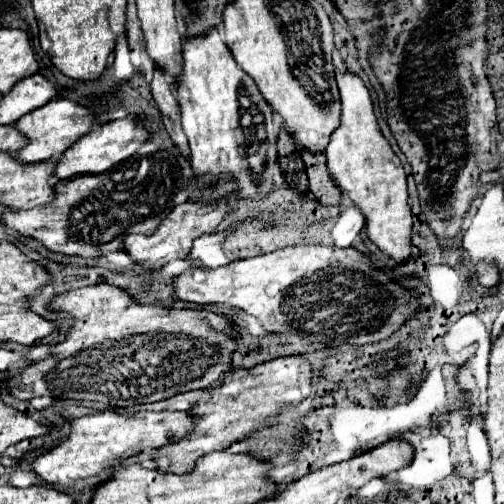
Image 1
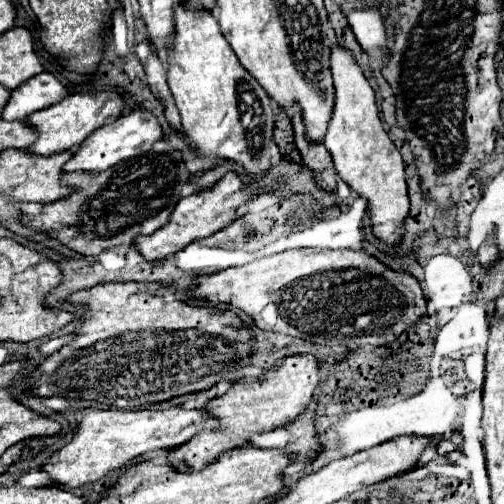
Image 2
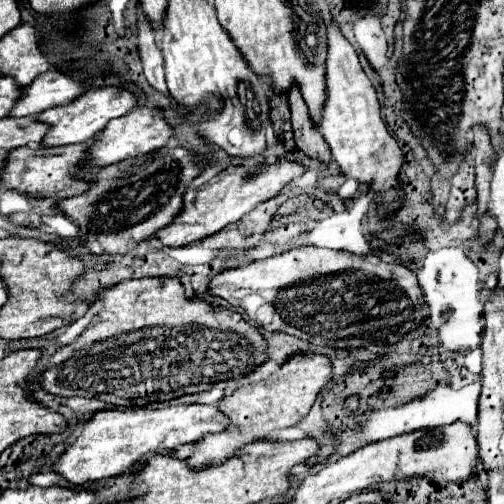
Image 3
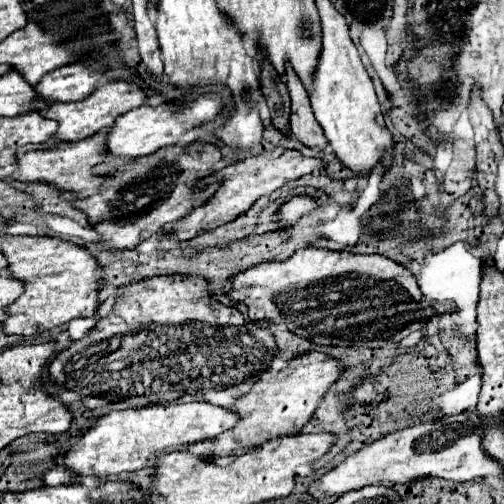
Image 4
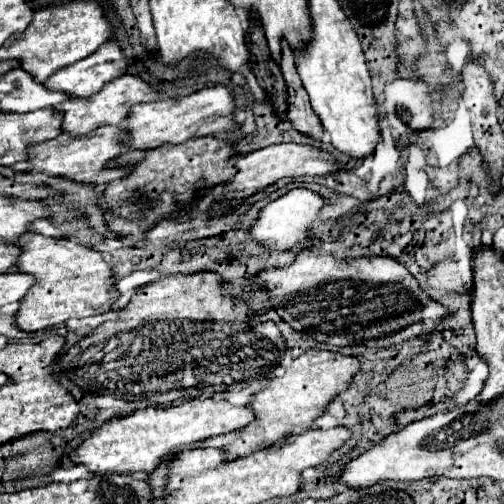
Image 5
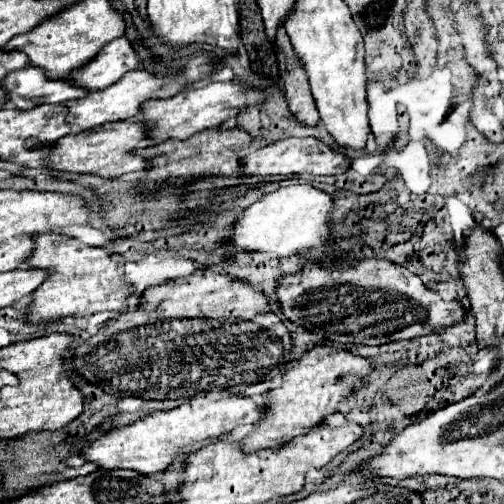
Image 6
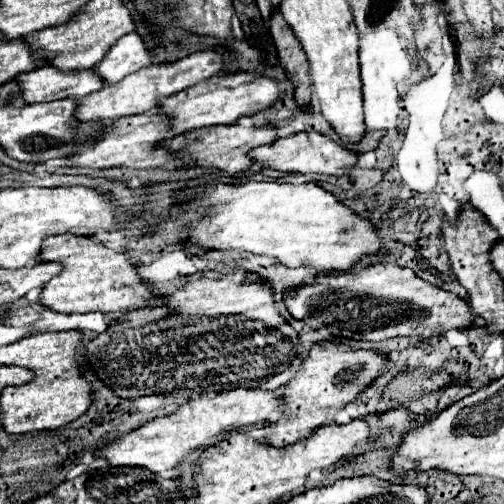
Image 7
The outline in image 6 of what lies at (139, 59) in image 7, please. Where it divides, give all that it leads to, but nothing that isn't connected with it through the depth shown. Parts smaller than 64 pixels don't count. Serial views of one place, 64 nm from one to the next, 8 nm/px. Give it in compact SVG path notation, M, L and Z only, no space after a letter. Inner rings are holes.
M122 36L106 44L92 60L70 72L66 80L86 92L96 92L114 84L130 70L136 70L136 50L128 38Z

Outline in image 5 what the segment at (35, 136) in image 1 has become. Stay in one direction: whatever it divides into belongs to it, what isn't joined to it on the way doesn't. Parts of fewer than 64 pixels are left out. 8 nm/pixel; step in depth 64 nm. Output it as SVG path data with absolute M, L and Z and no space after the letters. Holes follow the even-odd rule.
M124 74L108 84L104 84L104 88L90 96L90 98L74 98L74 100L66 100L66 102L60 102L56 104L56 112L60 112L64 116L62 120L62 130L66 134L72 134L72 136L84 136L84 134L90 134L92 130L96 130L98 126L106 126L106 124L112 124L112 126L118 126L122 124L122 120L128 116L130 108L134 104L140 104L140 102L154 102L158 98L164 98L162 92L154 92L154 88L146 82L142 82L138 76L130 76L130 74Z

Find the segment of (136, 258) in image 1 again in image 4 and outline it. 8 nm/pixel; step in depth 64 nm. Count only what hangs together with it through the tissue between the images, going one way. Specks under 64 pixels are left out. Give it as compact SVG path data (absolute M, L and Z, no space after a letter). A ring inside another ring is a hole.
M276 148L272 152L264 152L260 156L252 156L248 160L226 166L224 170L220 170L208 178L210 184L214 184L214 182L220 184L220 188L212 194L212 198L206 200L202 206L194 208L190 214L186 214L176 224L172 224L166 232L174 234L178 240L192 240L202 232L214 230L226 222L236 220L240 214L248 212L260 196L268 196L274 190L282 188L286 182L298 180L300 176L310 174L310 172L320 170L320 168L324 168L324 164L318 158L306 158L296 150L284 150L284 148Z

